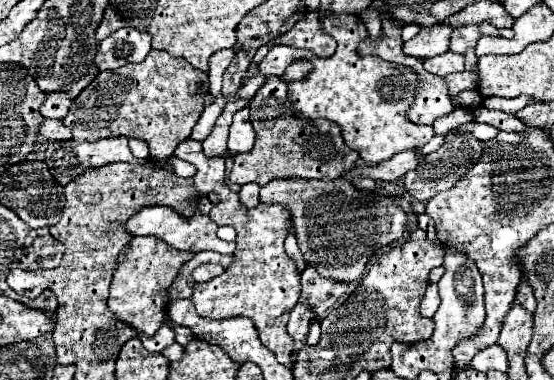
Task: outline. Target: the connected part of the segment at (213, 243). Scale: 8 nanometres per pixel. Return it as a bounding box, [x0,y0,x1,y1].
[127,198,235,253]

